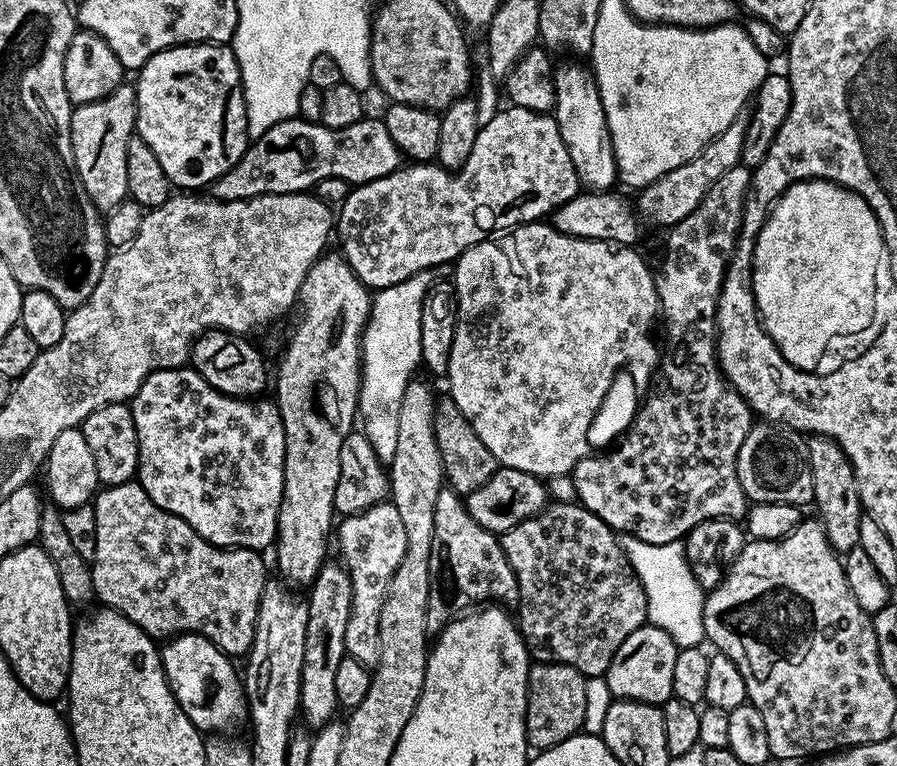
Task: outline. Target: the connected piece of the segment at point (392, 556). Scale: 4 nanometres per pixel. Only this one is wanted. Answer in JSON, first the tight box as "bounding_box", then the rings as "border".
{"bounding_box":[338,502,406,670],"border":[[[385,502],[370,506],[353,516],[343,517],[338,524],[338,536],[339,532],[339,559],[348,569],[352,583],[350,622],[346,622],[347,657],[356,659],[372,670],[380,661],[378,626],[384,599],[402,558],[406,558],[406,526],[402,526],[402,517],[395,506]]]}

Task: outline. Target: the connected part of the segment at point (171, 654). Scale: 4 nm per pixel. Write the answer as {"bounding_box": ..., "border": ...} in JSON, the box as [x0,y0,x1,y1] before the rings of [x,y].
{"bounding_box":[160,632,246,734],"border":[[[186,632],[183,636],[173,636],[167,641],[168,645],[160,648],[160,661],[164,667],[164,673],[168,679],[170,690],[178,702],[178,706],[190,718],[192,725],[202,734],[224,734],[236,724],[236,720],[243,721],[246,716],[246,701],[244,698],[244,686],[241,673],[233,661],[221,648],[214,646],[204,636],[193,632]]]}

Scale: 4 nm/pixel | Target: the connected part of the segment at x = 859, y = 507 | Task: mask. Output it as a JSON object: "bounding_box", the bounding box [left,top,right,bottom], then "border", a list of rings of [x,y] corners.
{"bounding_box":[807,436,864,554],"border":[[[812,436],[807,441],[811,477],[814,479],[812,497],[815,508],[818,508],[818,518],[824,525],[824,532],[832,548],[837,553],[847,554],[859,545],[858,531],[864,515],[863,504],[857,492],[857,482],[853,476],[853,467],[836,441],[826,439],[824,436]]]}

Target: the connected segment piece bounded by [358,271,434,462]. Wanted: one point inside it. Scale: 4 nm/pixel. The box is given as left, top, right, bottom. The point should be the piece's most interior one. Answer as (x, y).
(391, 345)

